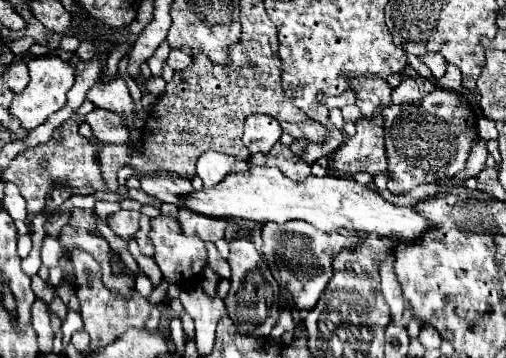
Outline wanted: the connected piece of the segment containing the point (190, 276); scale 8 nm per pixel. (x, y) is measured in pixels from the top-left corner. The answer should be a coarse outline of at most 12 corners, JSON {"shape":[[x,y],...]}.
{"shape":[[153,218],[149,238],[165,280],[199,278],[207,248],[175,218]]}

